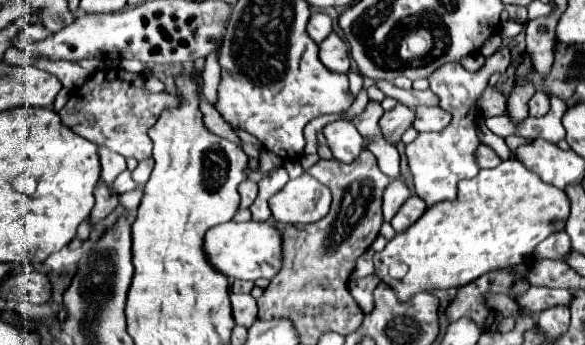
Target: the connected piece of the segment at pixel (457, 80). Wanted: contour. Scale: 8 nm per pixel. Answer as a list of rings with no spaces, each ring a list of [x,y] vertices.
[[[502,47],[492,57],[488,57],[484,67],[476,73],[468,73],[460,63],[448,63],[436,69],[428,77],[430,89],[440,99],[440,107],[452,115],[452,123],[448,125],[448,129],[440,133],[420,133],[410,145],[406,145],[406,155],[414,177],[416,195],[424,199],[428,205],[456,199],[458,181],[478,175],[480,169],[474,161],[474,151],[480,145],[476,135],[476,121],[480,117],[480,111],[476,109],[474,103],[480,97],[480,93],[486,89],[490,75],[494,75],[496,71],[506,71],[508,65],[510,65],[510,47]]]

